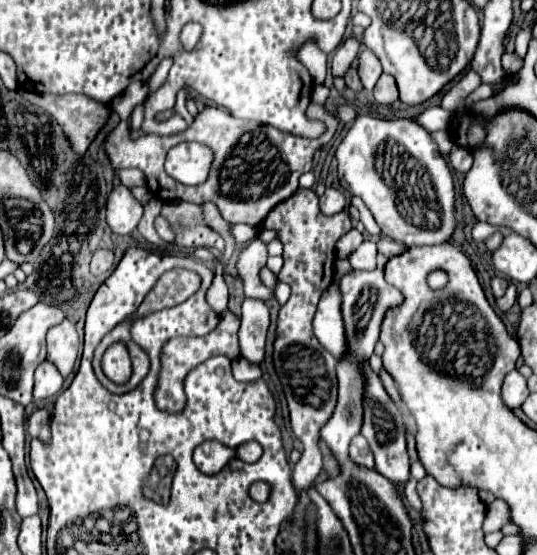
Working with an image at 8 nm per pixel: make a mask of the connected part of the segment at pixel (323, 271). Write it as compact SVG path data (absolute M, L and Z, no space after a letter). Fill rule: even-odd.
M298 188L288 200L280 202L262 222L262 228L274 230L276 238L284 246L284 266L278 278L292 288L290 300L280 308L276 322L276 340L274 340L274 368L282 382L290 426L294 436L306 444L300 462L294 466L294 486L308 490L312 480L323 469L322 455L319 450L320 436L318 430L328 422L332 408L336 404L336 358L324 350L312 332L312 316L322 292L332 284L334 276L334 244L336 240L352 228L350 216L346 210L324 216L318 206L318 194L312 188Z

